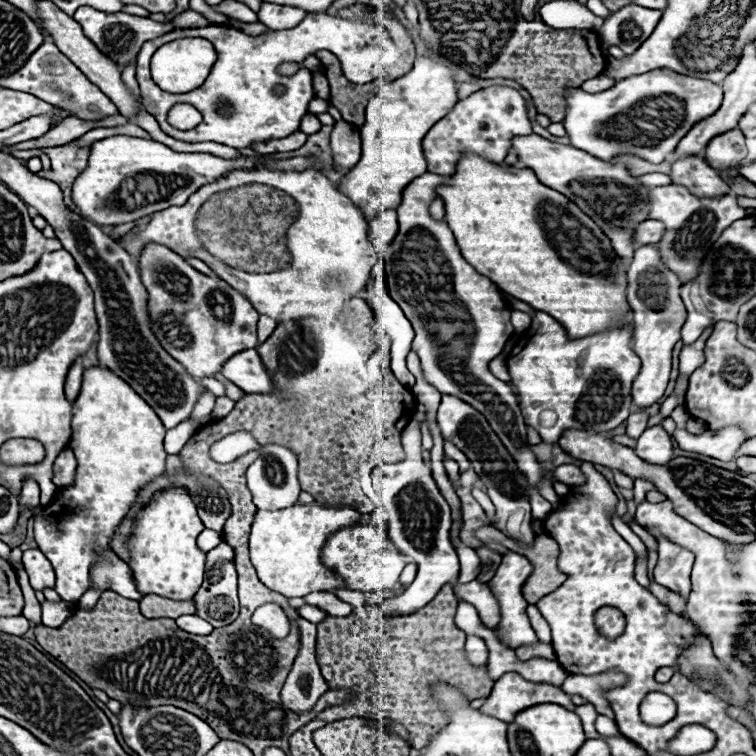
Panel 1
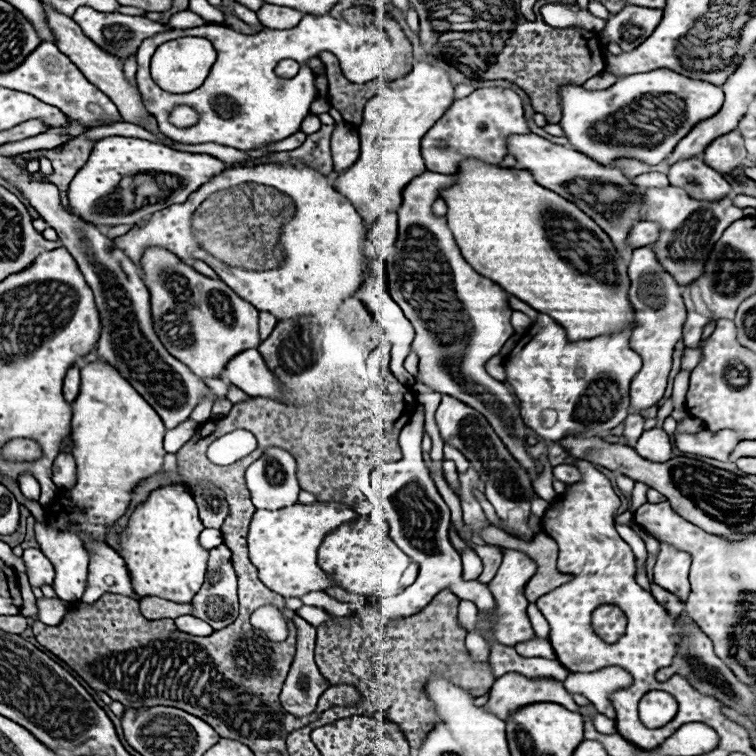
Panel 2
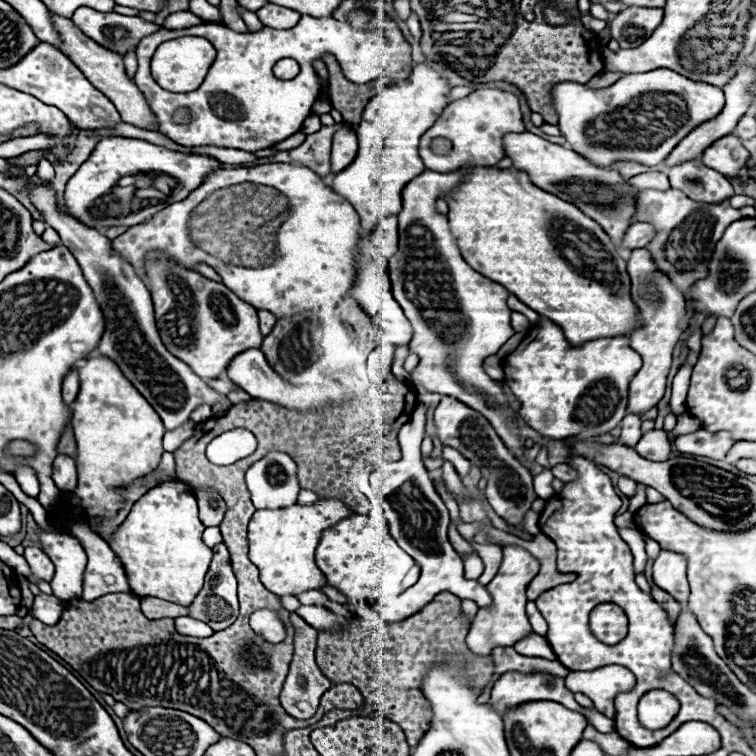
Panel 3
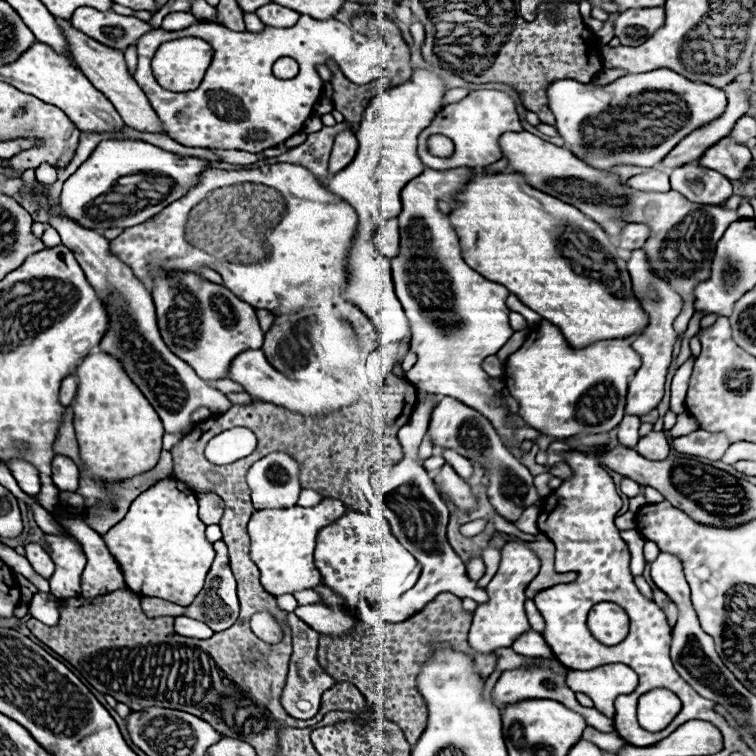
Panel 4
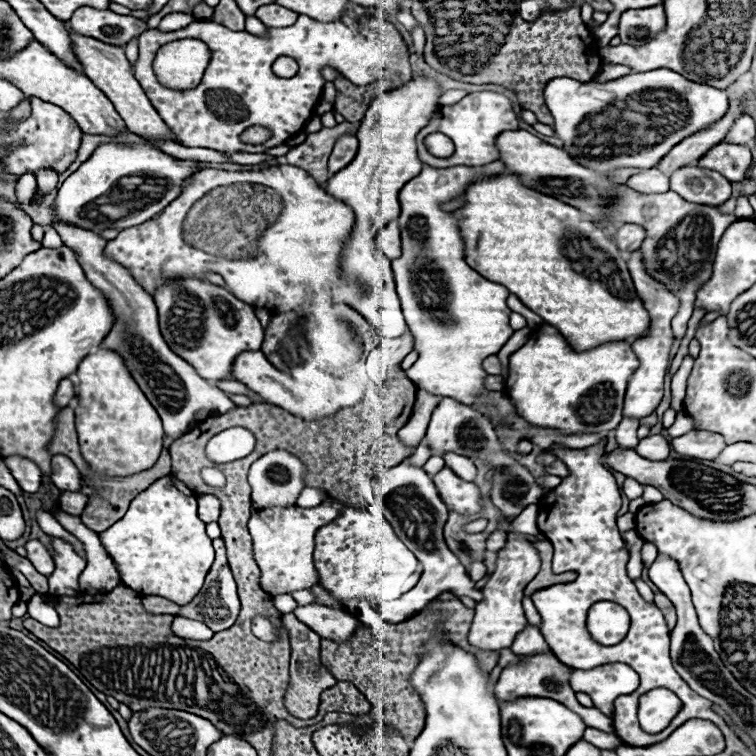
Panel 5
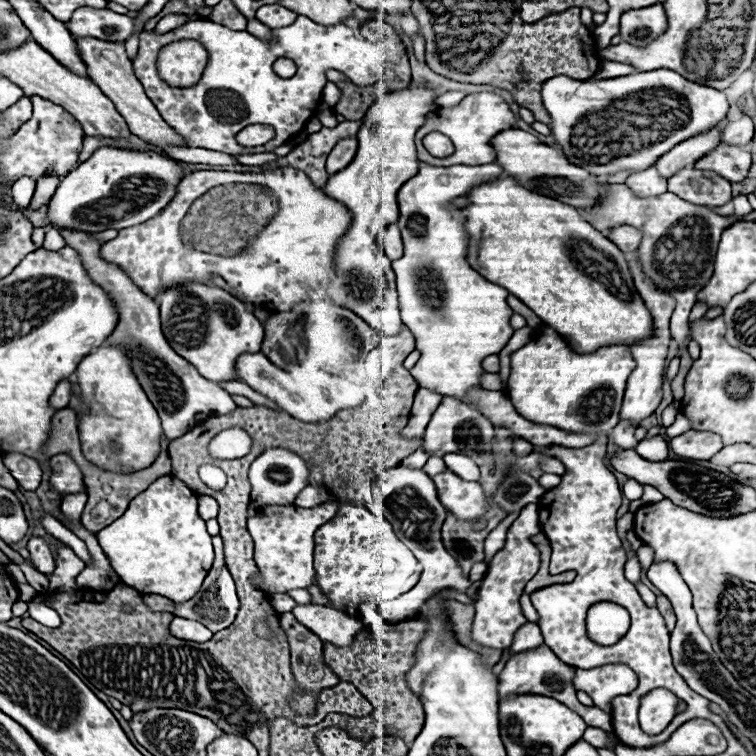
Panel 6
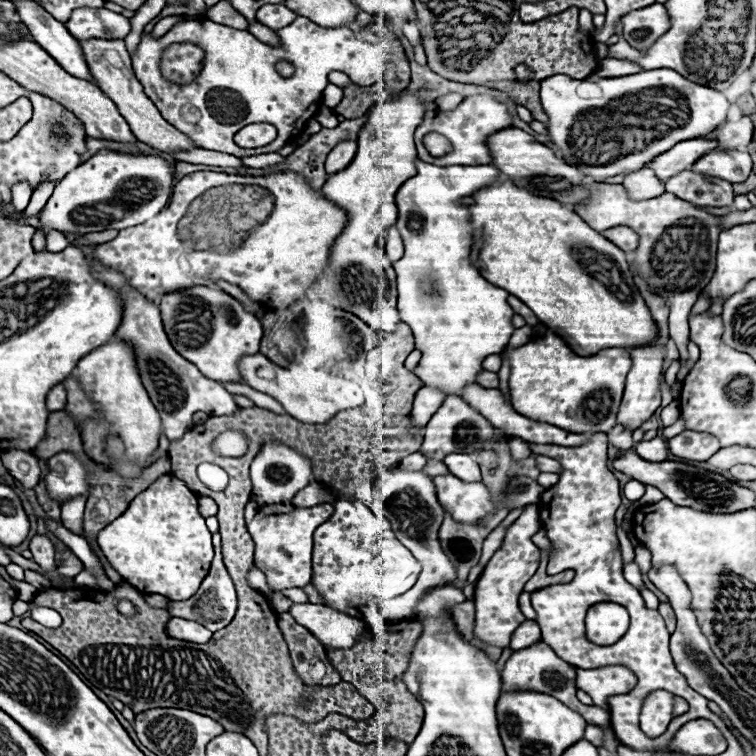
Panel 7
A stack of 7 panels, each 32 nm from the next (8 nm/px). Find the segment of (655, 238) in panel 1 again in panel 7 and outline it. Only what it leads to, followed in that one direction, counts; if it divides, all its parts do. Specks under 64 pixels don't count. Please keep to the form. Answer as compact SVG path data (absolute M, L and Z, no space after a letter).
M618 226L618 228L608 228L606 232L602 232L610 242L614 242L620 250L624 252L634 252L634 248L638 246L638 234L628 228L628 226Z

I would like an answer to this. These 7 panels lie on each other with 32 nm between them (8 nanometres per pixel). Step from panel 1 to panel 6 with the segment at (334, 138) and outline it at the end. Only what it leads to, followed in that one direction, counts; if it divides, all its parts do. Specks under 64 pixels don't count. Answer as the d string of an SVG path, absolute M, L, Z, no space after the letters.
M342 138L342 140L338 140L338 144L334 146L334 150L328 156L326 170L330 174L340 172L342 168L346 168L354 160L356 150L358 150L358 140L356 138Z

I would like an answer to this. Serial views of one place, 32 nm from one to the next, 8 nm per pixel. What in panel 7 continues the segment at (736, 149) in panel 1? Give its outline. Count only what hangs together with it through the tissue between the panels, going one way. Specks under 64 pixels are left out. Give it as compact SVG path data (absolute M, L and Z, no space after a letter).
M716 148L712 152L708 152L706 156L702 156L700 160L696 160L696 164L692 166L694 172L706 172L710 176L718 176L730 182L744 182L750 174L752 168L752 160L750 154L744 150L724 150L724 148Z

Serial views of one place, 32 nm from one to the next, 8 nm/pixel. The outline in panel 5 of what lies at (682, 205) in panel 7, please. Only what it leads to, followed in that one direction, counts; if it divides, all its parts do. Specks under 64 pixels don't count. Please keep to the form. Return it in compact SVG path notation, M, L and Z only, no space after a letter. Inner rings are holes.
M618 186L618 194L610 204L610 222L614 224L642 224L646 228L646 240L640 248L644 256L646 270L650 276L666 284L680 298L680 310L672 320L672 330L678 340L682 340L686 332L686 324L694 310L694 292L712 276L712 260L716 252L716 244L722 232L736 222L736 214L724 214L716 206L692 204L684 200L676 192L664 194L640 194L630 190L628 186ZM660 256L670 256L670 260L662 260ZM685 357L682 365L671 380L671 408L677 413L683 412L683 401L686 395L687 379L694 364L692 357Z

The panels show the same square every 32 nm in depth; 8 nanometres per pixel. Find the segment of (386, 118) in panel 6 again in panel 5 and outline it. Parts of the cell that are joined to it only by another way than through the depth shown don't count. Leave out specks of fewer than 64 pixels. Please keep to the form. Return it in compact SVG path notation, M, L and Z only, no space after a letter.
M416 76L412 78L406 86L400 86L396 90L384 92L380 94L370 108L366 110L362 124L356 132L356 138L360 142L356 158L350 166L346 166L342 172L336 172L328 182L326 182L326 190L336 196L338 200L342 200L344 204L348 204L354 214L356 214L356 224L352 230L350 240L344 246L344 256L342 256L342 278L338 282L338 286L332 290L334 298L352 306L354 310L358 310L376 330L382 338L400 338L408 332L406 320L402 316L402 308L400 308L400 300L396 296L394 290L394 276L390 270L390 260L384 258L384 254L376 248L376 234L378 230L390 222L398 218L400 212L400 202L398 202L398 192L402 190L402 186L412 180L414 176L418 176L418 172L422 172L422 162L416 156L416 134L430 122L432 114L440 108L438 100L440 100L442 92L440 92L440 84L436 80L432 80L430 76Z

